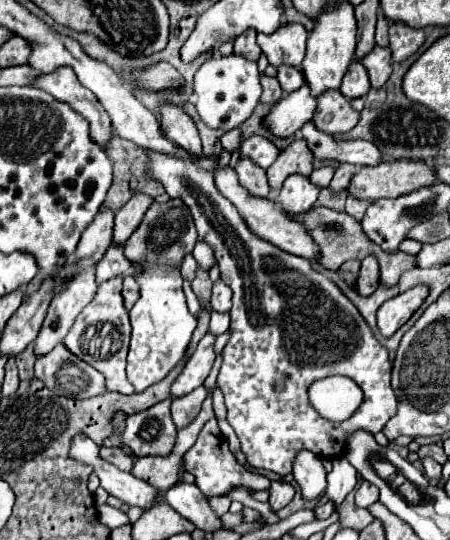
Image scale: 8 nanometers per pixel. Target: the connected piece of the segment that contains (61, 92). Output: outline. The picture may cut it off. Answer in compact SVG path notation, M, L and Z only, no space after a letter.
M60 67L60 71L54 71L52 75L42 73L36 77L36 83L32 83L32 87L48 91L56 99L70 103L74 111L78 111L84 119L88 119L92 139L100 147L104 147L104 143L110 139L112 125L110 125L108 113L104 111L96 95L92 95L76 79L76 75L72 75L72 67Z

